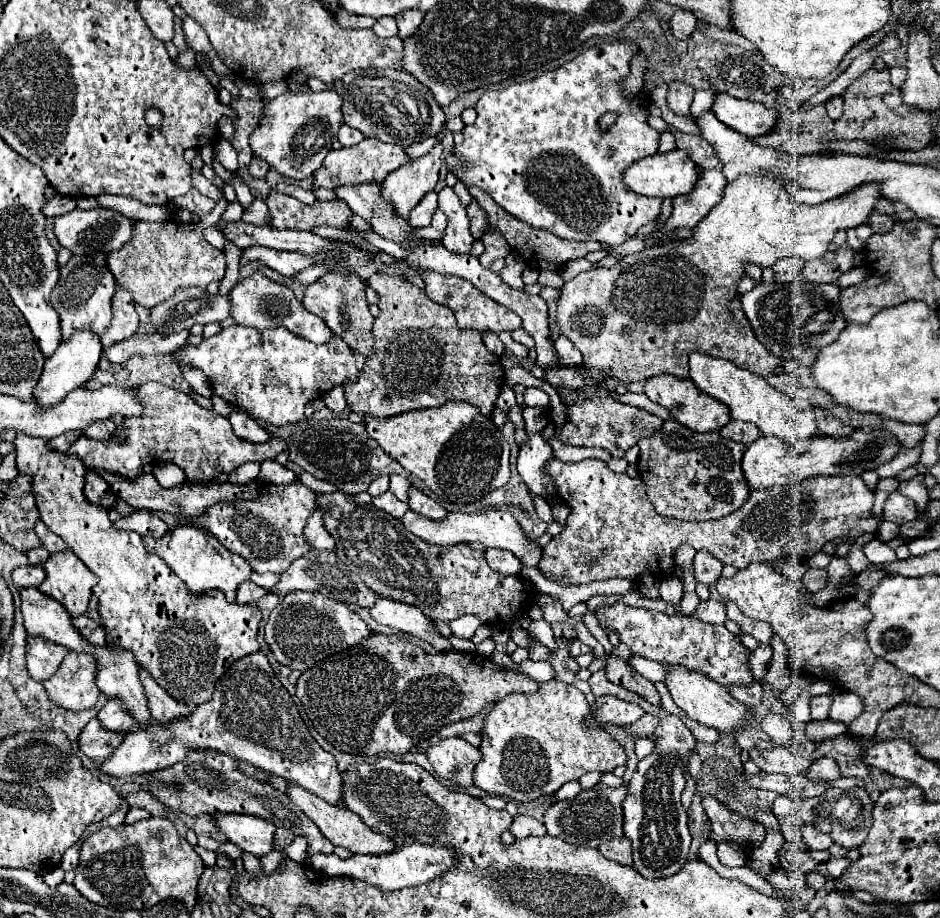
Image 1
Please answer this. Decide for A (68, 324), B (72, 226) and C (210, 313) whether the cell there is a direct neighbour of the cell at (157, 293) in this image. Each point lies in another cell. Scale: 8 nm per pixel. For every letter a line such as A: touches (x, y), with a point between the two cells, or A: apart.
A: touches (110, 271)
B: touches (126, 242)
C: touches (178, 290)

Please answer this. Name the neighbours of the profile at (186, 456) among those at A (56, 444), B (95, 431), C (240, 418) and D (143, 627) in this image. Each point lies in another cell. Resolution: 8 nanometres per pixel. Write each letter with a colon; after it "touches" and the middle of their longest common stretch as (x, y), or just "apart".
A: touches (73, 441)
B: touches (99, 439)
C: touches (242, 438)
D: touches (80, 460)

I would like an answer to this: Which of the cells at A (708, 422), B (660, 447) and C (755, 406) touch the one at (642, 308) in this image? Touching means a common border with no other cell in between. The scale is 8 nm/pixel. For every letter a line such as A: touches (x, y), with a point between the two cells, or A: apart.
A: touches (667, 373)
B: apart
C: touches (722, 359)

